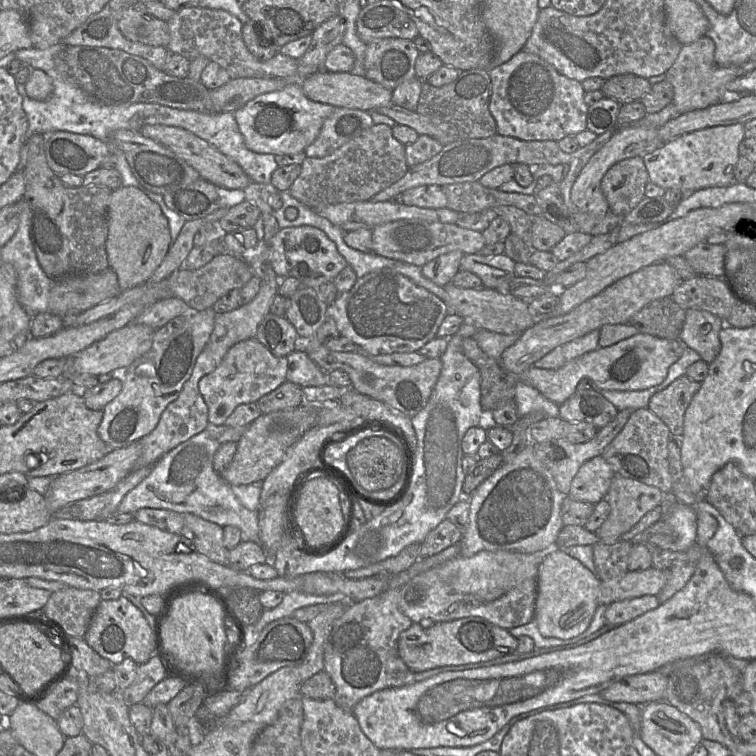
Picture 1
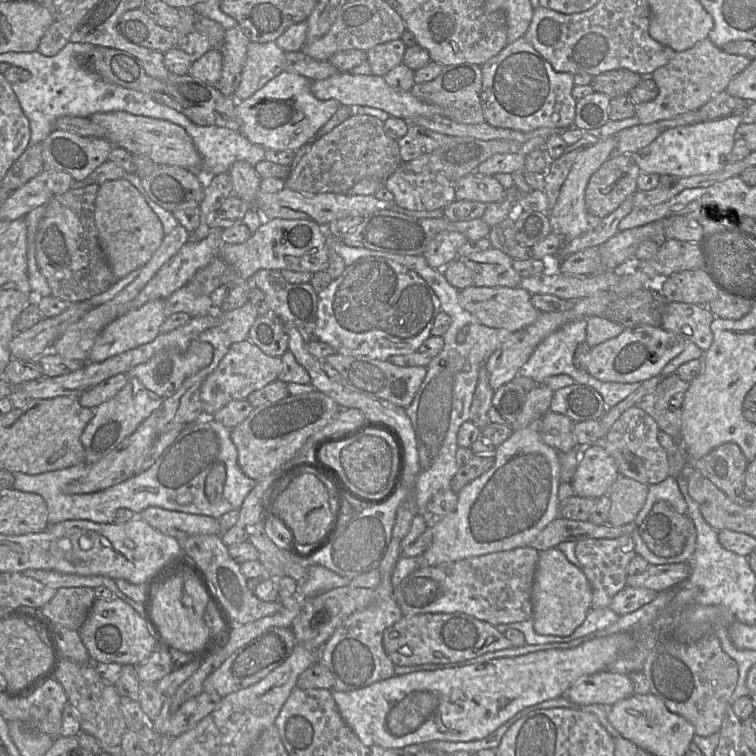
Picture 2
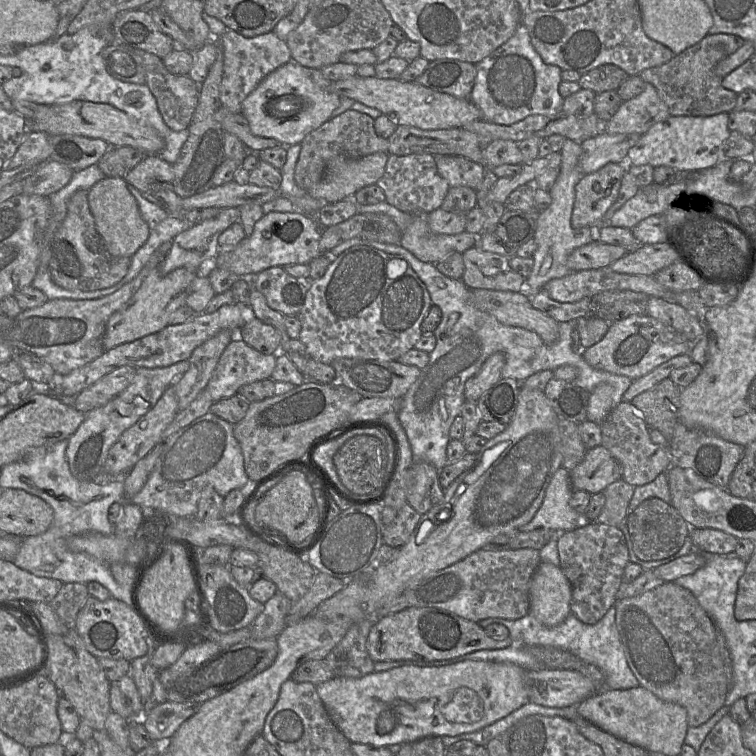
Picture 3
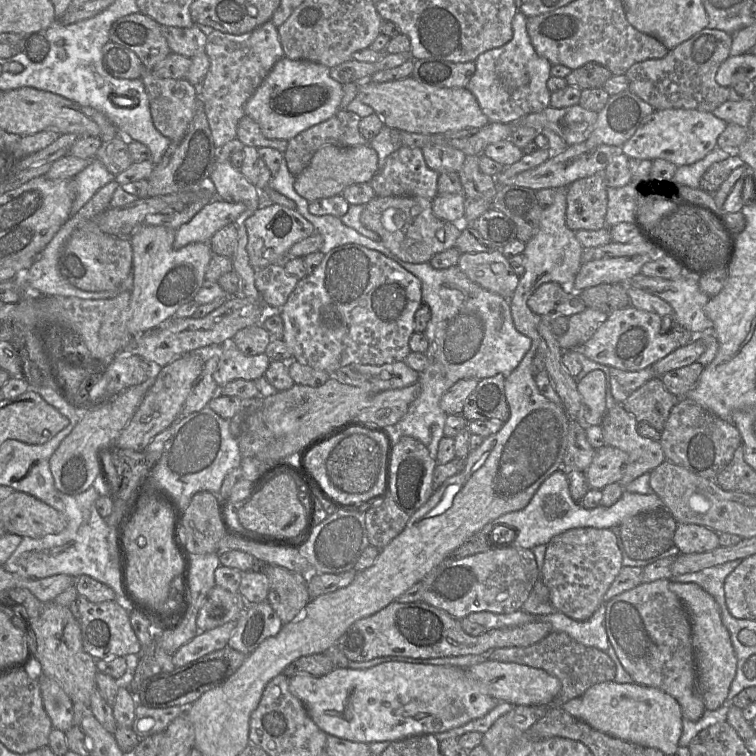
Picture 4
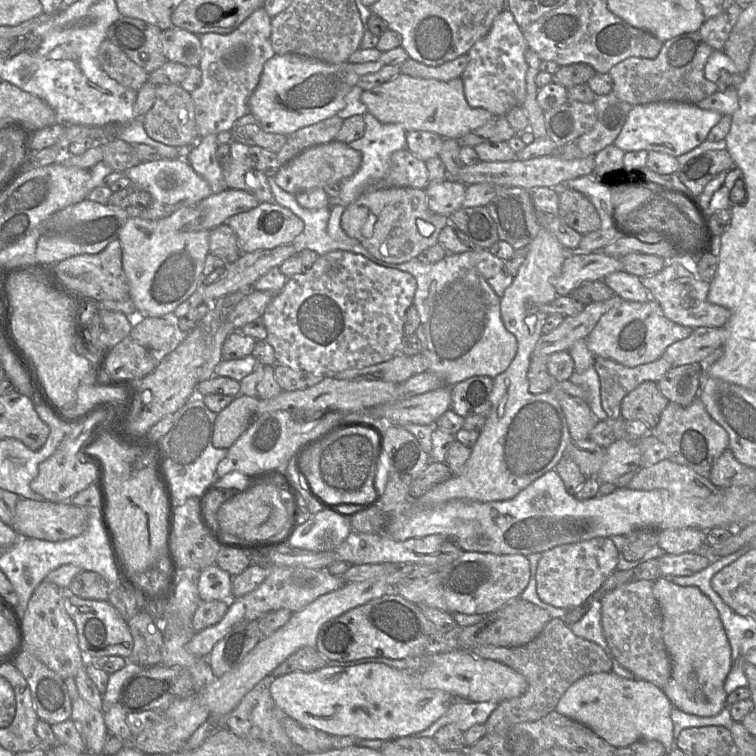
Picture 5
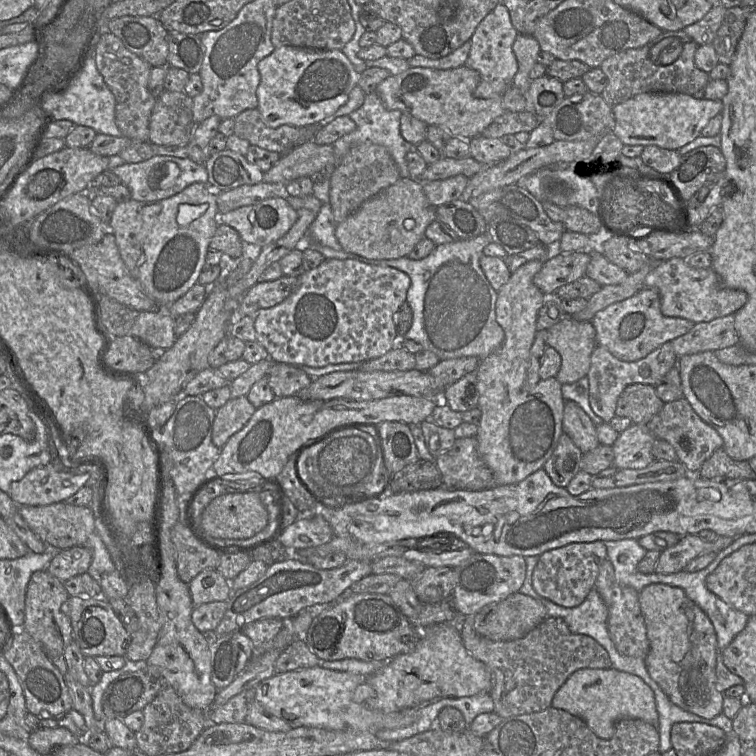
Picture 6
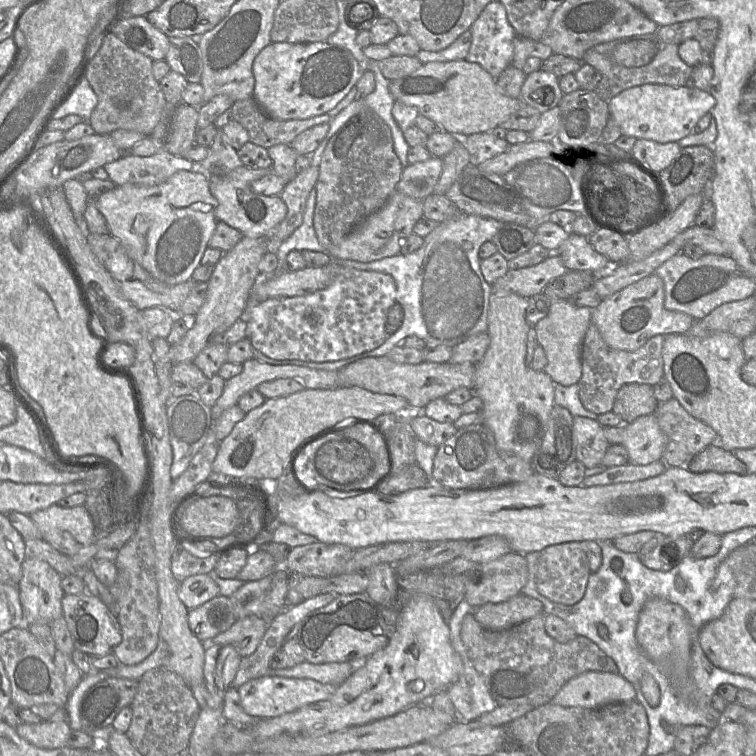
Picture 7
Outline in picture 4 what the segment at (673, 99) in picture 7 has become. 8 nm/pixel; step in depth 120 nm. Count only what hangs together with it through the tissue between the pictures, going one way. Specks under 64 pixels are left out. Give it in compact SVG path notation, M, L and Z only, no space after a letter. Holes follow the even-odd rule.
M694 109L655 110L643 120L633 136L621 148L628 158L664 159L677 167L690 165L702 160L718 147L717 139L726 126L727 122L712 112Z

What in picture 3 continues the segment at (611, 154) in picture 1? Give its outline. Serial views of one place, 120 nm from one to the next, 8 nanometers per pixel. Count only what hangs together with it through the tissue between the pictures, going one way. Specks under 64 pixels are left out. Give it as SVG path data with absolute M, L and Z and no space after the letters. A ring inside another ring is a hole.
M566 138L560 150L560 154L562 160L561 170L554 186L549 192L552 202L550 206L540 212L537 217L537 226L533 238L537 244L536 251L532 256L534 266L531 274L526 278L524 286L524 293L529 297L532 297L543 289L548 281L554 278L562 278L569 274L571 271L567 266L567 260L571 252L595 240L595 230L597 228L588 226L575 228L571 224L571 215L575 202L575 187L585 175L580 166L582 156L580 142Z

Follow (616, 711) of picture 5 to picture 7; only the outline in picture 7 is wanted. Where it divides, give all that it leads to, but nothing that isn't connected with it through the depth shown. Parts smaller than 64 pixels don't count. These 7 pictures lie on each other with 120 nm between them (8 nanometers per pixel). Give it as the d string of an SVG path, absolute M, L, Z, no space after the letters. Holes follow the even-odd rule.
M588 671L564 684L551 702L563 707L595 709L632 700L636 700L633 685L618 673Z

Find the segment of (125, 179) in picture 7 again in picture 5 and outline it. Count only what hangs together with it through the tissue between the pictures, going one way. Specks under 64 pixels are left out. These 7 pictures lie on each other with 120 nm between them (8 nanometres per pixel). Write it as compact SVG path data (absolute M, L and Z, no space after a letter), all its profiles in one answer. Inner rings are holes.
M184 158L141 162L124 171L124 174L131 180L133 186L138 186L151 195L151 203L148 207L124 208L130 216L138 216L146 220L159 220L179 208L197 206L202 200L214 194L209 183Z

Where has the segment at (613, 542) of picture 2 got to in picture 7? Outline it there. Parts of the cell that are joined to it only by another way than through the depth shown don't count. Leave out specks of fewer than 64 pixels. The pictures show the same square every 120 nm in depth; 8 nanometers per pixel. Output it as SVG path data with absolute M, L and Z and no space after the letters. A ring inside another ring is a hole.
M566 542L548 546L540 551L536 587L541 595L555 603L568 606L578 603L583 598L591 570L587 554L581 544Z

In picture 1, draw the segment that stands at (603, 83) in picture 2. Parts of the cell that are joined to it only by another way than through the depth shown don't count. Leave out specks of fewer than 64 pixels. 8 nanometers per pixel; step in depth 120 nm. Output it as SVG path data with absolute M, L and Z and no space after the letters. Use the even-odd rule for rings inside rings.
M621 74L606 79L601 91L606 97L622 105L640 101L651 88L652 84L646 78L634 74Z

